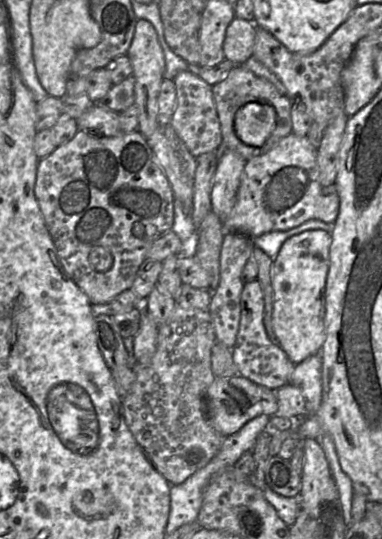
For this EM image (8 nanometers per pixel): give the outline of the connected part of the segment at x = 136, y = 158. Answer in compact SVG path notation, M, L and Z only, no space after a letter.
M79 129L70 141L56 147L51 154L39 160L34 194L64 272L86 294L91 304L109 304L118 294L130 289L139 267L147 258L151 245L156 239L172 230L174 223L175 198L171 185L158 164L157 158L148 145L147 140L139 130L121 132L116 136L105 137Z

